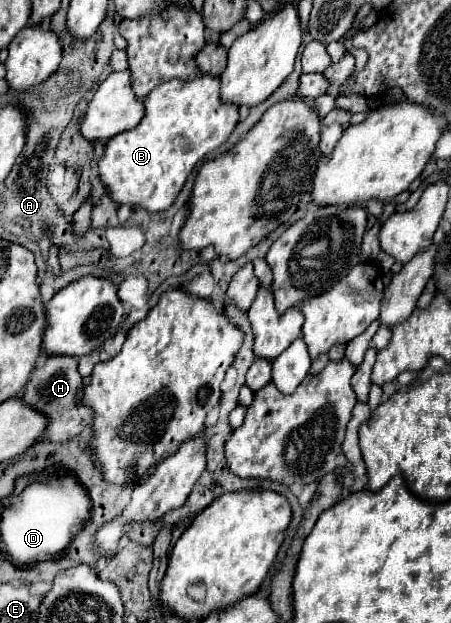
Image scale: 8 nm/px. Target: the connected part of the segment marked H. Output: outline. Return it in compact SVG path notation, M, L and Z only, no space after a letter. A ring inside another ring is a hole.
M63 355L63 357L47 357L33 369L21 399L25 405L33 407L35 411L47 417L47 429L43 433L43 439L53 443L65 443L77 437L93 421L93 411L81 405L81 393L83 393L83 377L77 371L77 359Z

